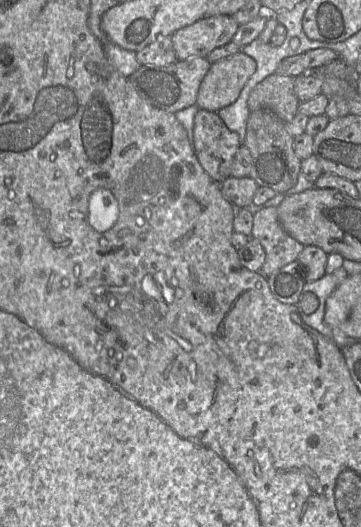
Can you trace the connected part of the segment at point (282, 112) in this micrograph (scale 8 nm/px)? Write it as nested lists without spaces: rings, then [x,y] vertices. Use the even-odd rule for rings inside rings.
[[[273,73],[250,92],[248,108],[250,112],[269,109],[285,123],[290,123],[301,103],[294,91],[294,77]]]

